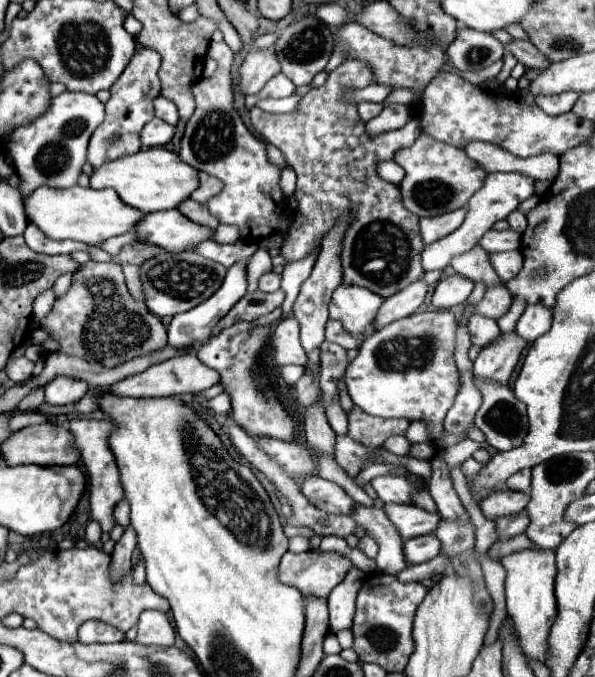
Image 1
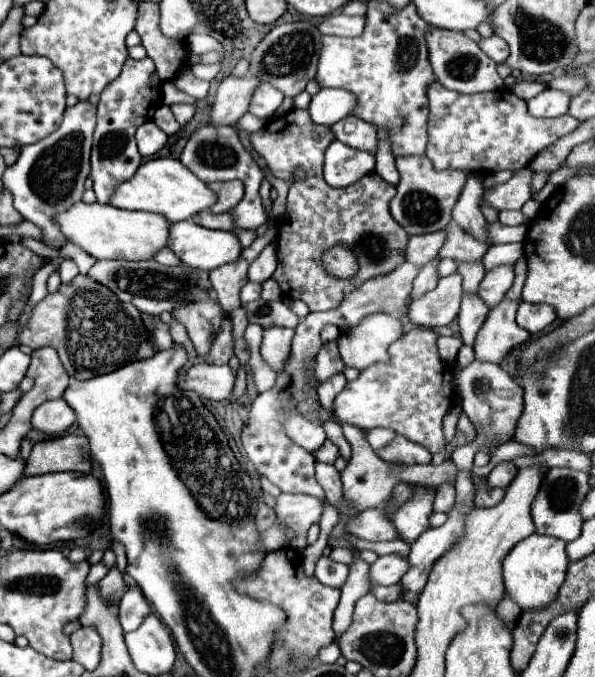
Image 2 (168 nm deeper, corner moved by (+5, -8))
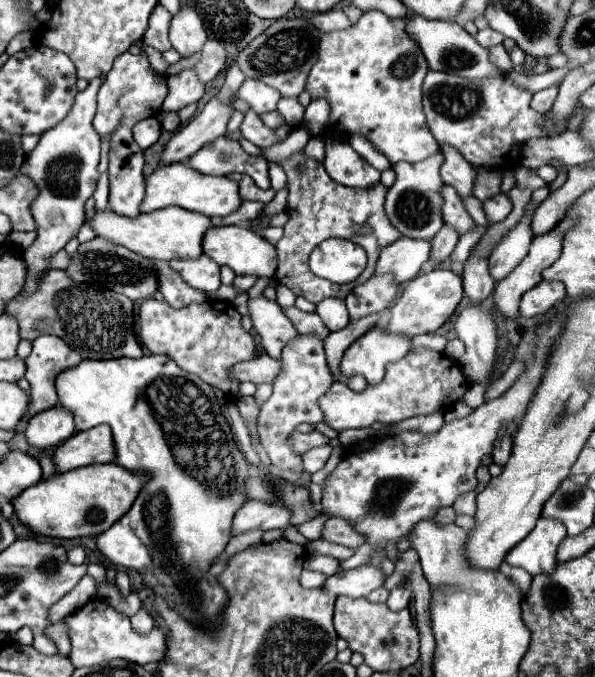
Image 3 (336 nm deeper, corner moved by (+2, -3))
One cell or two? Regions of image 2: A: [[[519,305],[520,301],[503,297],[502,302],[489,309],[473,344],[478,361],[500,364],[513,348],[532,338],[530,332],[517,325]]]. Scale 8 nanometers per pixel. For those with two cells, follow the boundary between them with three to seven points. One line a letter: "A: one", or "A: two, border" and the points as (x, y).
A: one

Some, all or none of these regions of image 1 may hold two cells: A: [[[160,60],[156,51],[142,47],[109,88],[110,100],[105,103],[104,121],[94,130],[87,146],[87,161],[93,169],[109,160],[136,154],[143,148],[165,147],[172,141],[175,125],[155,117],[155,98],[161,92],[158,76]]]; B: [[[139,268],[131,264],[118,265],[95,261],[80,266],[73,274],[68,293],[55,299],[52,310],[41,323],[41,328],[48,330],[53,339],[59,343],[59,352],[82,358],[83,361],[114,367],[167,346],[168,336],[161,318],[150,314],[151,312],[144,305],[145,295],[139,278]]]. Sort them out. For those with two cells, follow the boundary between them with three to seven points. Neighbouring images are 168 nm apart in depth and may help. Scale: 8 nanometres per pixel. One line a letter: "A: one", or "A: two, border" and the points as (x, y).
A: two, border (154, 117), (139, 132), (140, 142), (144, 147)
B: two, border (120, 265), (126, 283), (126, 290), (133, 298), (143, 304)

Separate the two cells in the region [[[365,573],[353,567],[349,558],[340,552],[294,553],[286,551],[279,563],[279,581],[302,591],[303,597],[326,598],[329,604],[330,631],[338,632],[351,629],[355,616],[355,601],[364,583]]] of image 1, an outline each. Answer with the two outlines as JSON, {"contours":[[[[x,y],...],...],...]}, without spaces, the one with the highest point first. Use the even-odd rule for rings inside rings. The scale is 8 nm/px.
{"contours":[[[[308,550],[296,554],[292,551],[286,551],[279,563],[279,581],[298,588],[302,591],[303,597],[313,596],[328,599],[330,592],[336,585],[342,583],[352,568],[352,562],[340,552],[320,553]]],[[[353,567],[342,583],[336,585],[327,602],[329,604],[330,631],[338,632],[351,629],[355,616],[355,601],[364,583],[365,573]]]]}

